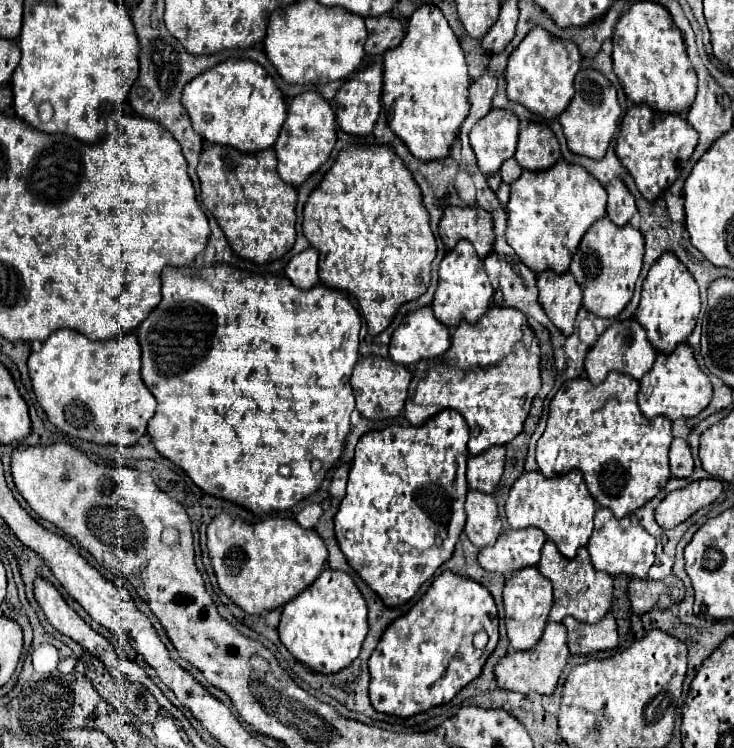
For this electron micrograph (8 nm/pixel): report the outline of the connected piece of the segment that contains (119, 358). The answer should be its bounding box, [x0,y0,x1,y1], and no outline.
[28,329,156,447]

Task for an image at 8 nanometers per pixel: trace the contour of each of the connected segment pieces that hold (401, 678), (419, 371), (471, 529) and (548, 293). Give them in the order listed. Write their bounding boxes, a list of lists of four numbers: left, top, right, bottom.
[[368,571,498,717],[404,305,540,455],[464,489,502,547],[538,269,582,335]]

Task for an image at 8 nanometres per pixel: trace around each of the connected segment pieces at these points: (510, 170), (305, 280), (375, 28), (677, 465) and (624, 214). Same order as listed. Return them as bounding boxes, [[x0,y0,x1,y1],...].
[[500,159,522,183],[286,247,320,289],[366,13,404,55],[670,439,694,477],[606,179,636,227]]

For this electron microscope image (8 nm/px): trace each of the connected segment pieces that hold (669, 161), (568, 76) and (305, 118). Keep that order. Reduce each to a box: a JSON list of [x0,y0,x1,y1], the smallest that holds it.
[[616,105,698,201],[504,27,582,119],[276,91,336,187]]

